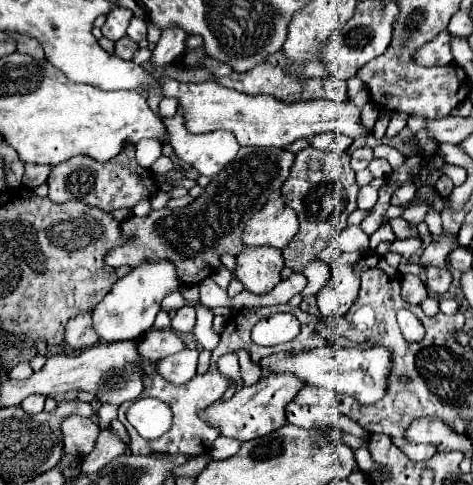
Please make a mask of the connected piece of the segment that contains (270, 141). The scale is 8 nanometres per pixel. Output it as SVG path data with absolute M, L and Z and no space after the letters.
M161 71L153 75L163 85L165 97L179 97L179 105L185 111L185 125L189 133L211 133L229 131L237 137L239 145L251 147L287 147L297 139L311 139L319 133L343 133L351 139L373 135L361 123L361 111L355 103L333 103L333 101L275 101L275 97L251 97L247 93L235 93L233 89L221 87L219 83L179 83L163 77Z

